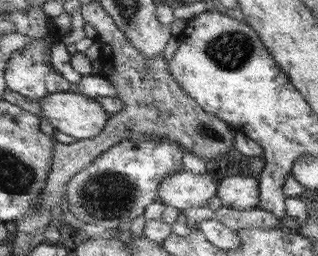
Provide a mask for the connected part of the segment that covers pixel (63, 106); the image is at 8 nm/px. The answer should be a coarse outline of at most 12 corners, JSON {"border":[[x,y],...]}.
{"border":[[56,92],[38,101],[53,128],[99,136],[111,117],[97,99]]}

